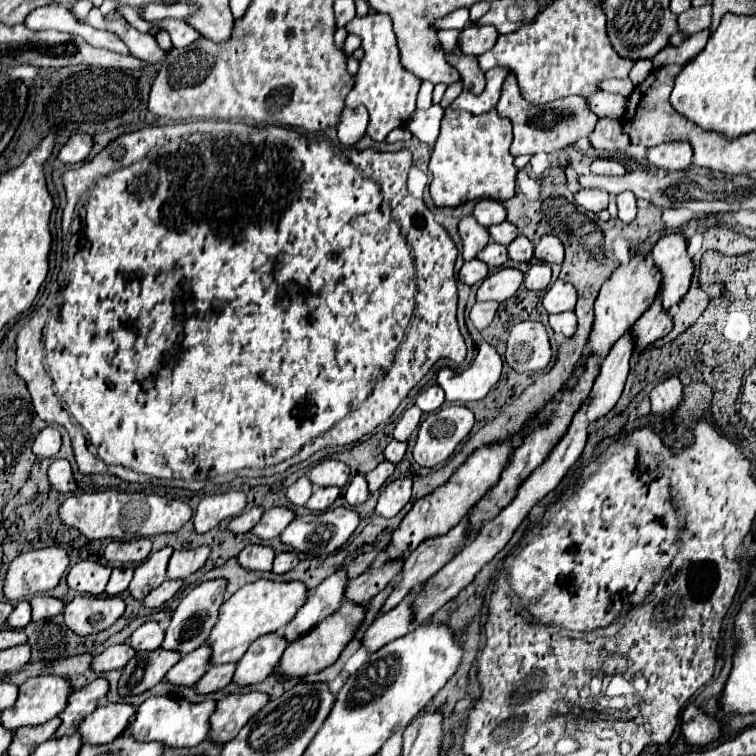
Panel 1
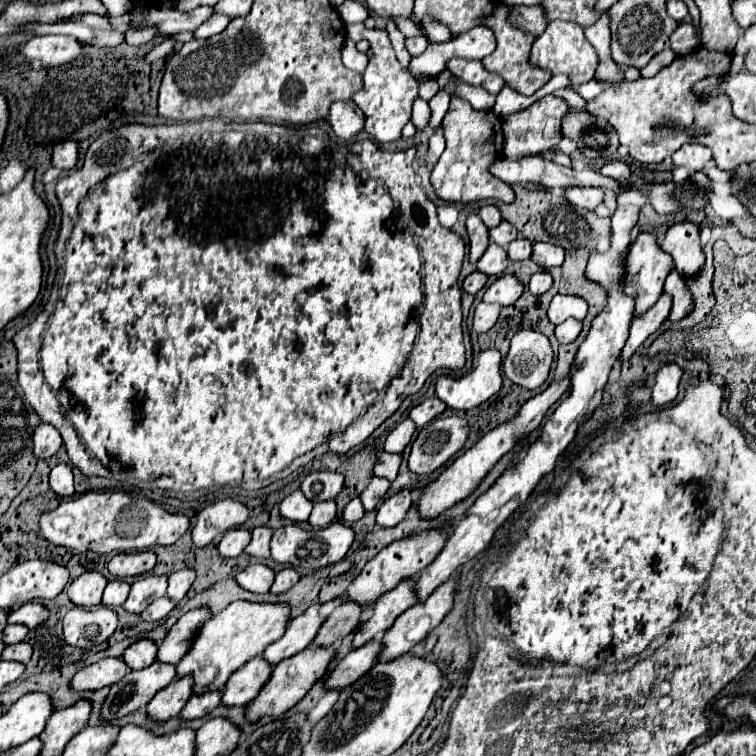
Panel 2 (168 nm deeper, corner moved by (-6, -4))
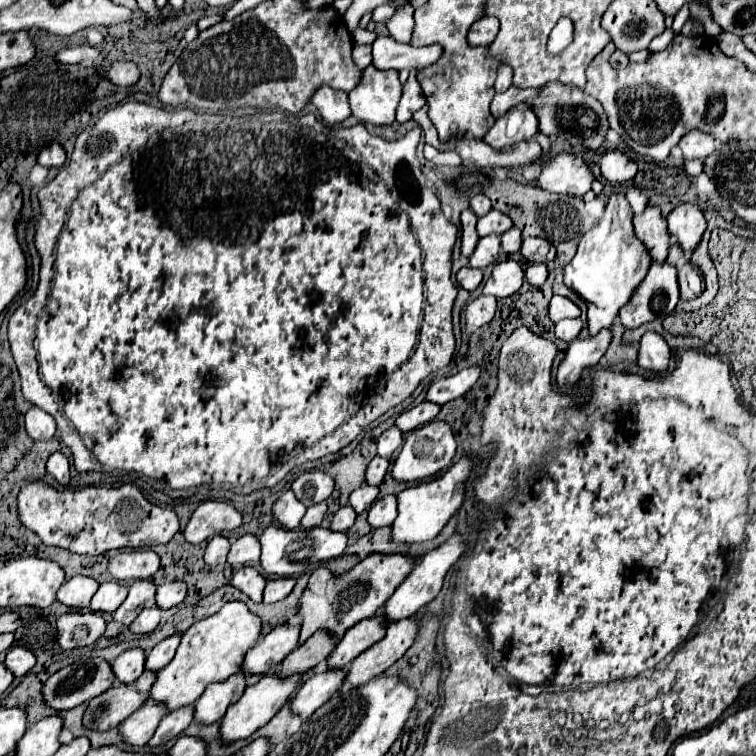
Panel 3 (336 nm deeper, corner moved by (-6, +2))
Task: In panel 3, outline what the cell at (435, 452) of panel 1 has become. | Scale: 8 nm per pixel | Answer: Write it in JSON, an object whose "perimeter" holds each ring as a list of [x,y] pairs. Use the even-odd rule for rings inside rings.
{"perimeter":[[[432,420],[420,428],[412,430],[410,434],[406,434],[402,450],[392,466],[392,476],[400,482],[414,482],[414,480],[422,480],[426,476],[434,476],[436,472],[450,466],[454,454],[456,454],[456,440],[454,440],[454,432],[450,428],[450,424],[442,422],[442,420]]]}

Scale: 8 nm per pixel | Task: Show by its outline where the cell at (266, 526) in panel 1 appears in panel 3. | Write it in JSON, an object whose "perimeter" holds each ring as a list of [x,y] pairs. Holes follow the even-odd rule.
{"perimeter":[[[254,534],[238,536],[230,548],[228,562],[230,564],[248,564],[260,560],[260,540]]]}

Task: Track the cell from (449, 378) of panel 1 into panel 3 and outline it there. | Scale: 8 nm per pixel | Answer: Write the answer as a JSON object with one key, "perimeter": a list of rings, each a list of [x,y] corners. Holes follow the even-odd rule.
{"perimeter":[[[470,366],[454,376],[446,376],[446,378],[438,378],[430,384],[426,400],[436,402],[436,404],[446,404],[450,400],[456,400],[460,396],[464,396],[468,390],[474,388],[474,384],[480,378],[482,368],[480,366]]]}

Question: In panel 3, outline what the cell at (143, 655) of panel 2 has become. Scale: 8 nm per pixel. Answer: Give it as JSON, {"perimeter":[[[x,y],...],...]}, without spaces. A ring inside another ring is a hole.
{"perimeter":[[[142,648],[124,650],[112,662],[112,670],[114,670],[118,682],[134,682],[140,676],[140,672],[144,670],[144,660],[146,660],[146,654]]]}

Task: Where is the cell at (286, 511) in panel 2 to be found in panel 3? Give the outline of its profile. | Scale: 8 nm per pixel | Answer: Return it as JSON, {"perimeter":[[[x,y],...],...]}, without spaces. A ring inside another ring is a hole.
{"perimeter":[[[286,490],[274,504],[272,508],[272,514],[274,518],[288,530],[294,530],[300,526],[300,520],[306,512],[306,506],[294,496],[292,490]]]}

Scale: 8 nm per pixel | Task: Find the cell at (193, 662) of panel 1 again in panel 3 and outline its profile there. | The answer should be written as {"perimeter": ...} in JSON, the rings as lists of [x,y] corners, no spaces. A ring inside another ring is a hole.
{"perimeter":[[[148,700],[142,708],[138,708],[134,714],[128,716],[128,720],[122,722],[122,736],[124,742],[144,746],[156,732],[160,720],[168,714],[166,704],[158,704],[156,700]]]}

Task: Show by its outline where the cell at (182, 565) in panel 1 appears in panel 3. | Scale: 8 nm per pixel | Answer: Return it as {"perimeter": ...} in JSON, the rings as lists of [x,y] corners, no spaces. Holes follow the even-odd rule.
{"perimeter":[[[174,580],[174,582],[164,582],[162,586],[158,586],[156,592],[156,604],[162,610],[168,610],[172,606],[178,606],[186,596],[186,582],[182,580]]]}

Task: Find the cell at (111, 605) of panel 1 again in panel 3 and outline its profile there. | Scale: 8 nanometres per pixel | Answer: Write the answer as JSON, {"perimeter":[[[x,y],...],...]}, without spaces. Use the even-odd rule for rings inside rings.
{"perimeter":[[[66,612],[58,618],[58,642],[64,650],[94,644],[106,630],[100,612]]]}

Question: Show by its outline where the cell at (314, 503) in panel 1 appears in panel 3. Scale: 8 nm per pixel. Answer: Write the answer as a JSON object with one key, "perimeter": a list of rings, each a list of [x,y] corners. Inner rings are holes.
{"perimeter":[[[322,502],[322,504],[312,504],[312,506],[306,510],[304,518],[302,518],[302,528],[320,526],[322,520],[324,520],[324,516],[326,516],[326,510],[328,510],[326,502]]]}

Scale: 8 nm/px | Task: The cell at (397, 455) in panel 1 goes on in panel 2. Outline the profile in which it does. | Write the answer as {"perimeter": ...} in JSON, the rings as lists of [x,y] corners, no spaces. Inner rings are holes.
{"perimeter":[[[382,452],[382,456],[378,458],[378,462],[374,466],[374,476],[388,478],[392,482],[396,478],[396,474],[398,474],[400,462],[402,462],[400,454],[386,454],[386,452]]]}

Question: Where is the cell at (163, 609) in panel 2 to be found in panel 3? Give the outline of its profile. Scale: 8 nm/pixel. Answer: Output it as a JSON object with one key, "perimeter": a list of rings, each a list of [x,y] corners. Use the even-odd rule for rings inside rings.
{"perimeter":[[[152,606],[152,608],[144,608],[138,618],[130,624],[130,630],[136,634],[150,634],[156,630],[156,626],[160,624],[160,616],[162,616],[162,608]]]}

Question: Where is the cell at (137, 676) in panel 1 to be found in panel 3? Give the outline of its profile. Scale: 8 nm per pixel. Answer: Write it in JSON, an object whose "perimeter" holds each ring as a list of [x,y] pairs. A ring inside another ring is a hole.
{"perimeter":[[[144,670],[142,676],[132,684],[112,686],[100,696],[92,698],[84,712],[84,726],[92,730],[110,730],[118,726],[150,698],[154,680],[156,672]]]}

